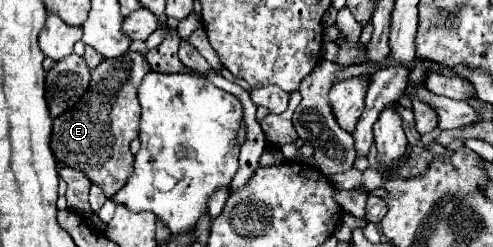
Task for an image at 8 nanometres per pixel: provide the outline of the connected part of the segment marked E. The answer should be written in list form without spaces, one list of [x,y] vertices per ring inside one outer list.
[[[134,50],[122,56],[122,60],[104,60],[100,66],[90,70],[90,86],[82,100],[52,122],[50,148],[56,162],[84,172],[90,182],[102,188],[106,198],[114,196],[114,192],[126,184],[134,168],[130,142],[138,136],[140,120],[136,90],[148,70],[150,66],[144,56]]]

